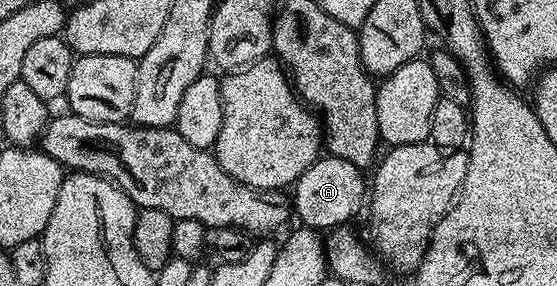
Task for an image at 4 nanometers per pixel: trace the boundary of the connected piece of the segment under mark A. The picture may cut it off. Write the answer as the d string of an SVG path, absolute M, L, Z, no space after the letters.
M332 155L317 158L303 175L292 186L291 209L298 217L300 224L306 229L328 231L348 226L357 212L362 212L367 201L367 177L362 166L351 163L347 159L339 159Z

